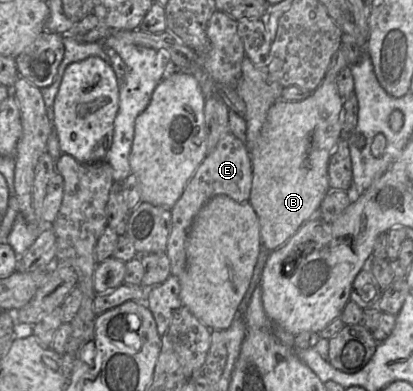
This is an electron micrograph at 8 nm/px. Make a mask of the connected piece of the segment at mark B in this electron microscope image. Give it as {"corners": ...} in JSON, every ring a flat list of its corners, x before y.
{"corners":[[340,47,332,57,322,83,306,99,301,101,276,101,269,109,260,137,251,149,253,165,249,203,259,220,262,249,273,251,284,245,300,226,311,218,330,190,328,179,329,159,341,138,342,109,344,99,339,95,336,78,348,65]]}

